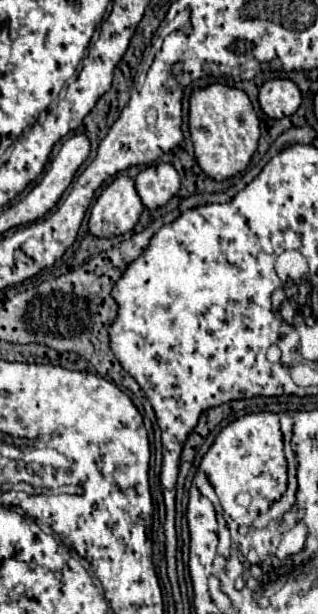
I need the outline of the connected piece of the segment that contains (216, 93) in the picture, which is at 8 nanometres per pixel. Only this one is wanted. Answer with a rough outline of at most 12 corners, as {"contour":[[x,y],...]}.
{"contour":[[242,89],[190,95],[188,131],[218,181],[248,167],[260,121]]}

